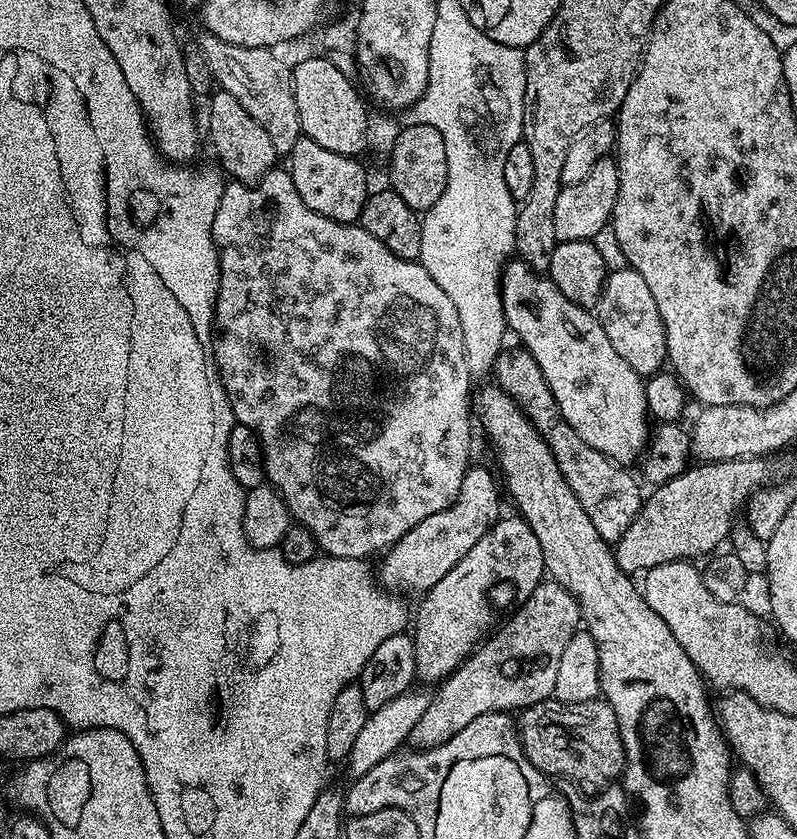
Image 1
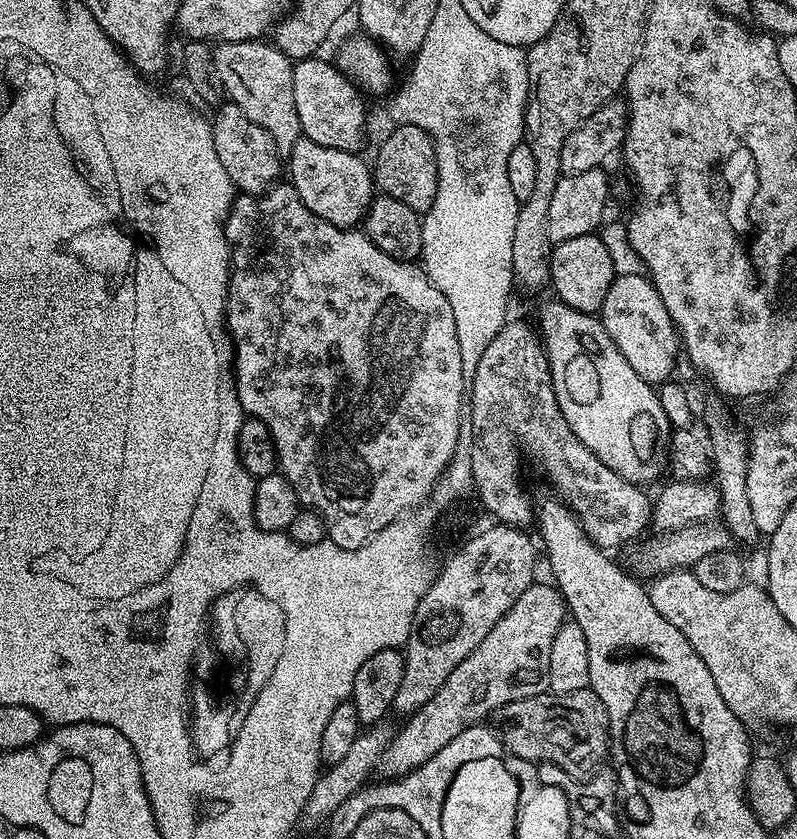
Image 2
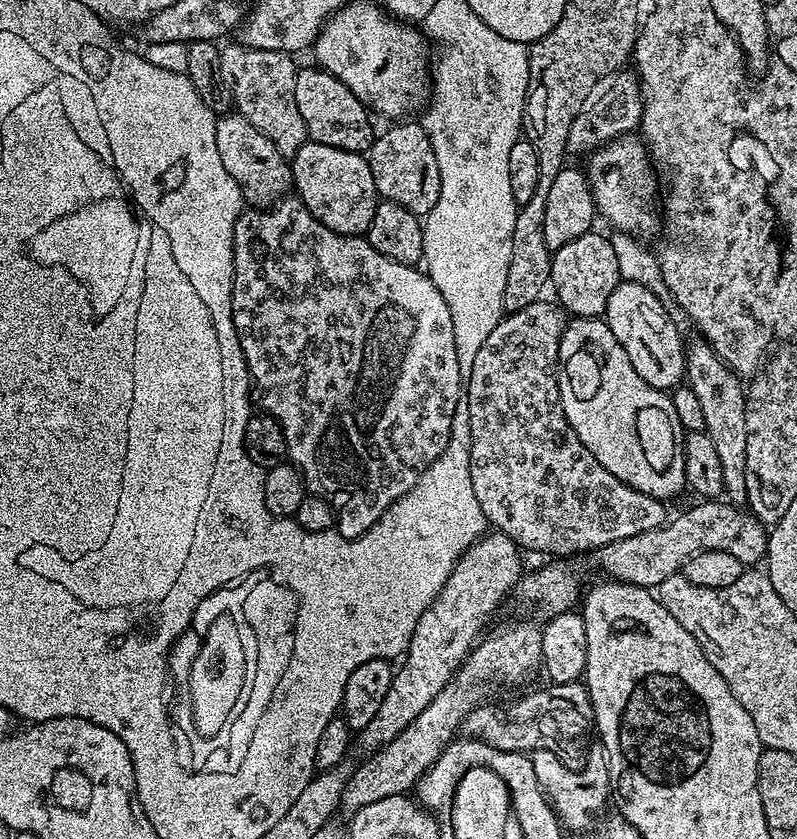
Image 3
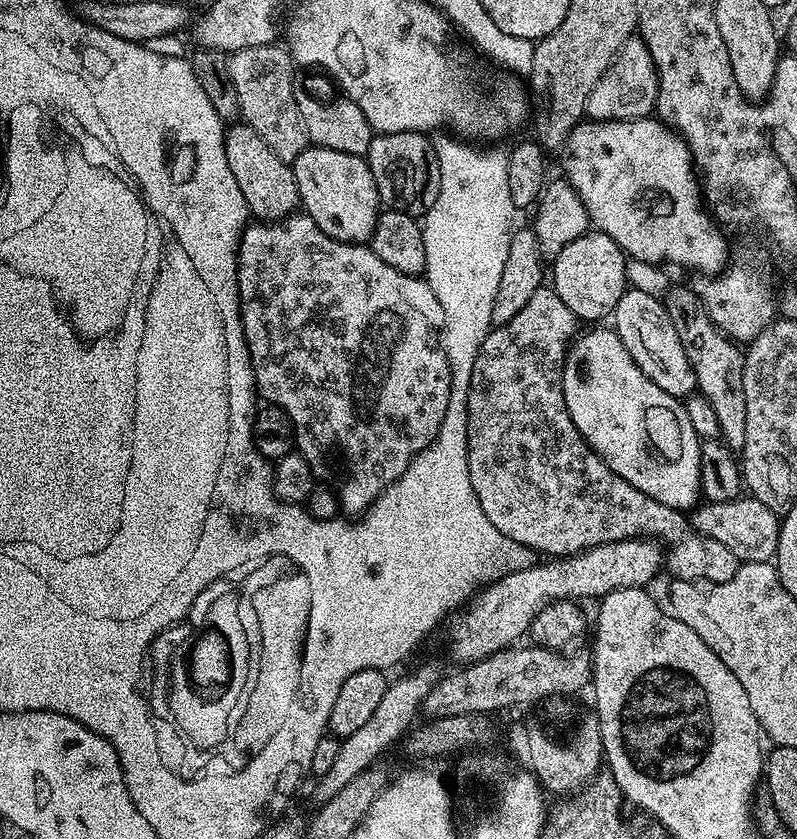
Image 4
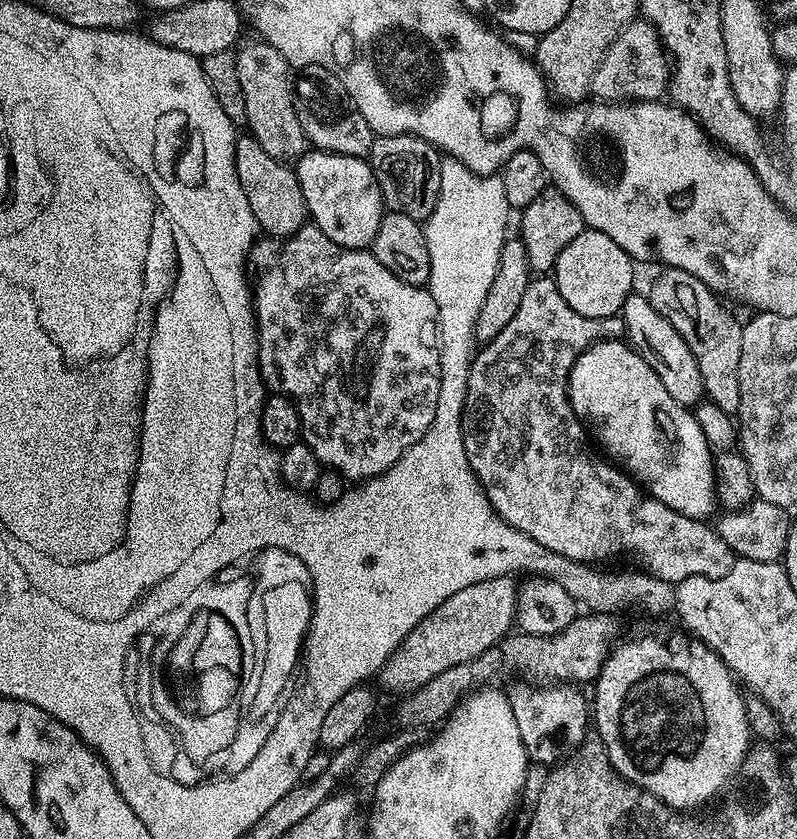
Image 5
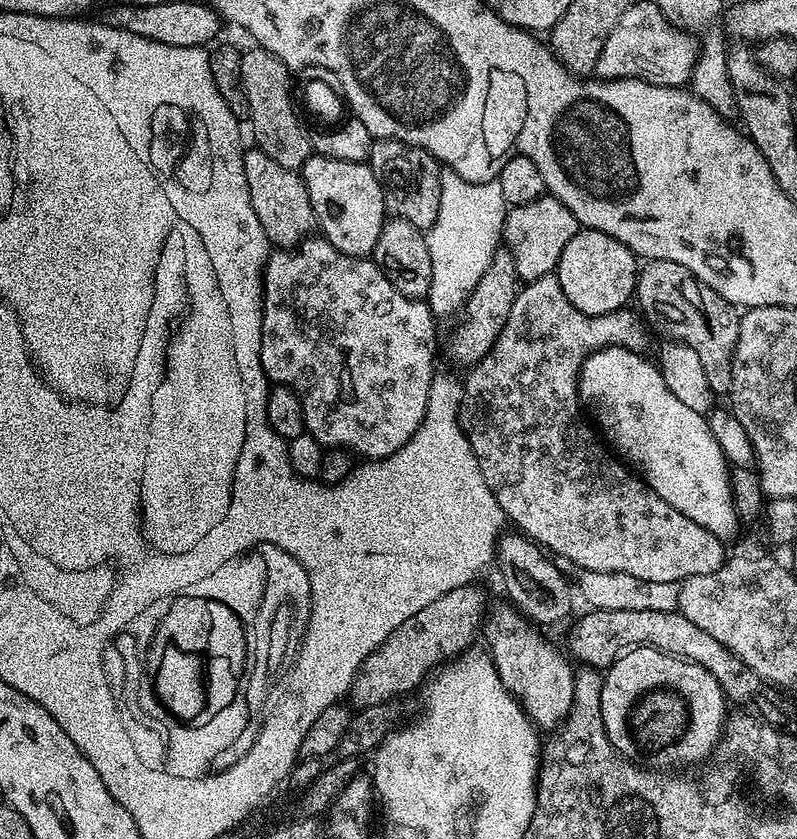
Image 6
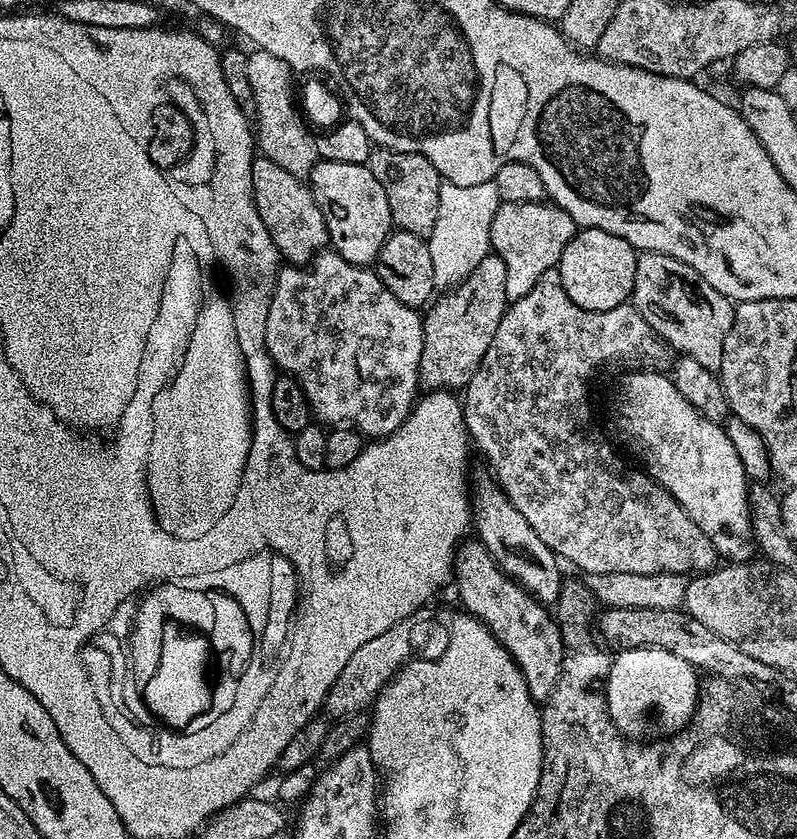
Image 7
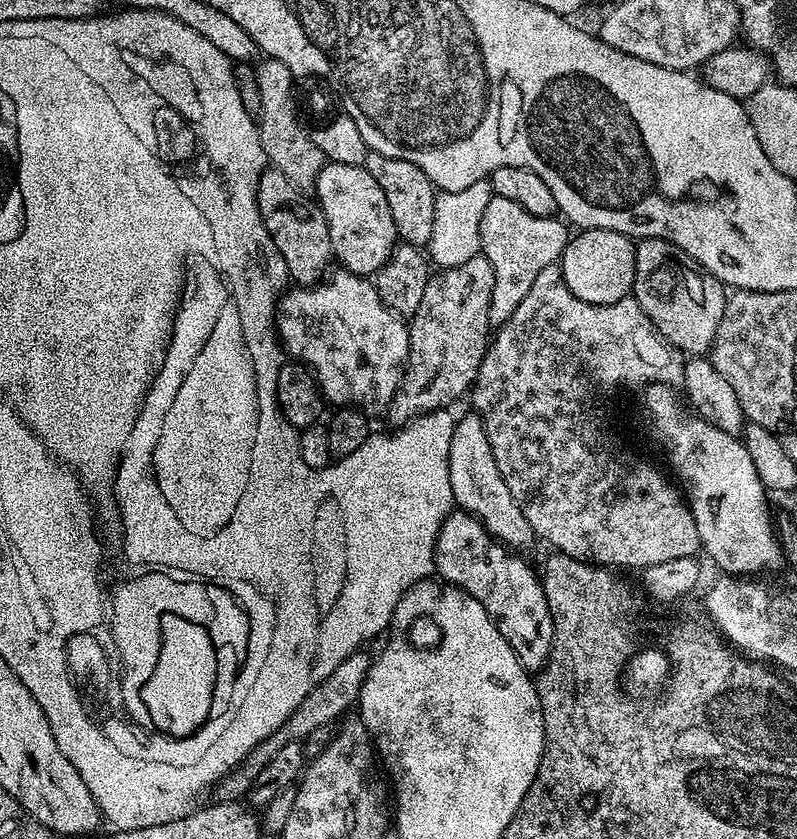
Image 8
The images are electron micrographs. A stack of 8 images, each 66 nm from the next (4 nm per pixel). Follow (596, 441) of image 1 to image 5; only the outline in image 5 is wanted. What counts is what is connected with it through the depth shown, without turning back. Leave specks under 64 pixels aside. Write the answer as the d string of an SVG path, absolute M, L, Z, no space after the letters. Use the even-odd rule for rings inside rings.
M617 338L615 340L598 340L595 344L589 346L589 348L576 359L568 375L568 401L572 404L572 409L577 418L590 429L595 443L597 440L597 442L605 448L603 451L607 453L623 471L627 472L641 488L645 489L647 495L653 496L655 500L662 502L666 506L670 506L670 510L678 510L678 514L686 514L686 518L694 518L695 520L702 521L709 519L708 515L712 512L712 504L714 508L714 497L716 494L716 466L714 463L713 449L708 447L706 434L702 434L695 415L693 415L685 405L674 402L674 398L670 398L670 393L666 390L666 386L662 386L662 378L658 378L658 374L654 374L652 367L636 353L635 348L633 348L631 344L625 342L623 339Z

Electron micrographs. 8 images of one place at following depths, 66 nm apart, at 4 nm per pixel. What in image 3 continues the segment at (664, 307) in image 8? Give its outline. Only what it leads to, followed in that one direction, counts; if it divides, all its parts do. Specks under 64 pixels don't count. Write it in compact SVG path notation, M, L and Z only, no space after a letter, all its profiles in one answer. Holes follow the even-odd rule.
M689 339L686 344L684 357L686 384L694 390L694 394L698 394L702 414L706 417L704 431L714 442L714 450L718 450L718 459L722 462L724 496L731 503L740 506L748 498L746 494L746 402L748 401L746 388L741 377L725 364L724 359L708 345L707 340L695 339Z

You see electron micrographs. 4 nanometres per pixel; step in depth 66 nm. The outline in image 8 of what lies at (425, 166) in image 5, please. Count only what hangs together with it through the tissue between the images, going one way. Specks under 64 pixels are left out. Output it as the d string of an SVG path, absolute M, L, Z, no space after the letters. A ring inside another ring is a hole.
M369 151L364 159L363 167L382 186L382 194L386 194L386 206L390 206L390 218L394 218L397 237L403 243L413 244L416 248L424 248L430 242L430 234L434 234L434 206L438 189L435 184L414 166L414 162L406 162L406 158L386 158L382 154Z

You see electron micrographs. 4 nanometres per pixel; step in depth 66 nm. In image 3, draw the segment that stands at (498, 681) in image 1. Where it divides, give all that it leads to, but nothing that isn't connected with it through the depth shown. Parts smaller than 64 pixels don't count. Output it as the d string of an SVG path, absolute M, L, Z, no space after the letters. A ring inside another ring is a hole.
M516 620L497 632L489 631L468 653L450 682L442 686L434 702L430 702L430 706L426 706L426 710L422 710L422 714L418 714L418 718L414 718L414 722L410 722L410 726L406 726L406 730L394 738L394 742L386 742L386 746L365 755L361 759L364 761L352 768L352 776L340 799L343 811L351 814L362 810L362 806L370 806L370 802L382 802L382 798L411 793L436 763L436 759L444 753L444 749L457 737L458 731L463 729L466 714L470 714L470 710L474 710L485 699L484 687L487 684L495 680L501 680L504 684L520 684L535 668L541 667L540 629L539 623Z

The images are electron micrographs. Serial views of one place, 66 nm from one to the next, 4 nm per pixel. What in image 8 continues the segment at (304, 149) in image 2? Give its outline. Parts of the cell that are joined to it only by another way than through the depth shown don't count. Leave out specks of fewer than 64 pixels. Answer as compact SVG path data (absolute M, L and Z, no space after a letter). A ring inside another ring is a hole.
M328 162L318 174L314 199L324 212L326 226L330 230L333 257L341 260L344 263L341 265L355 276L371 277L388 261L398 243L394 218L390 218L390 206L386 206L386 194L382 194L382 186L378 186L368 169L359 164L346 166Z

